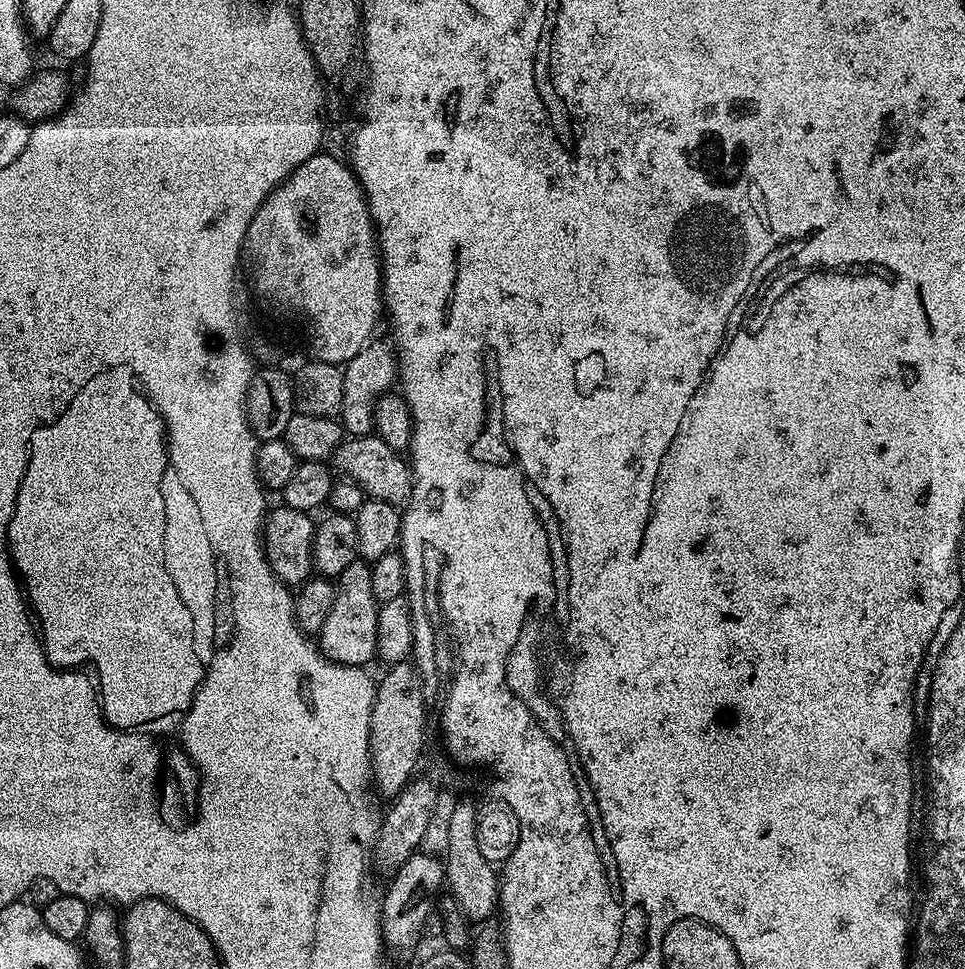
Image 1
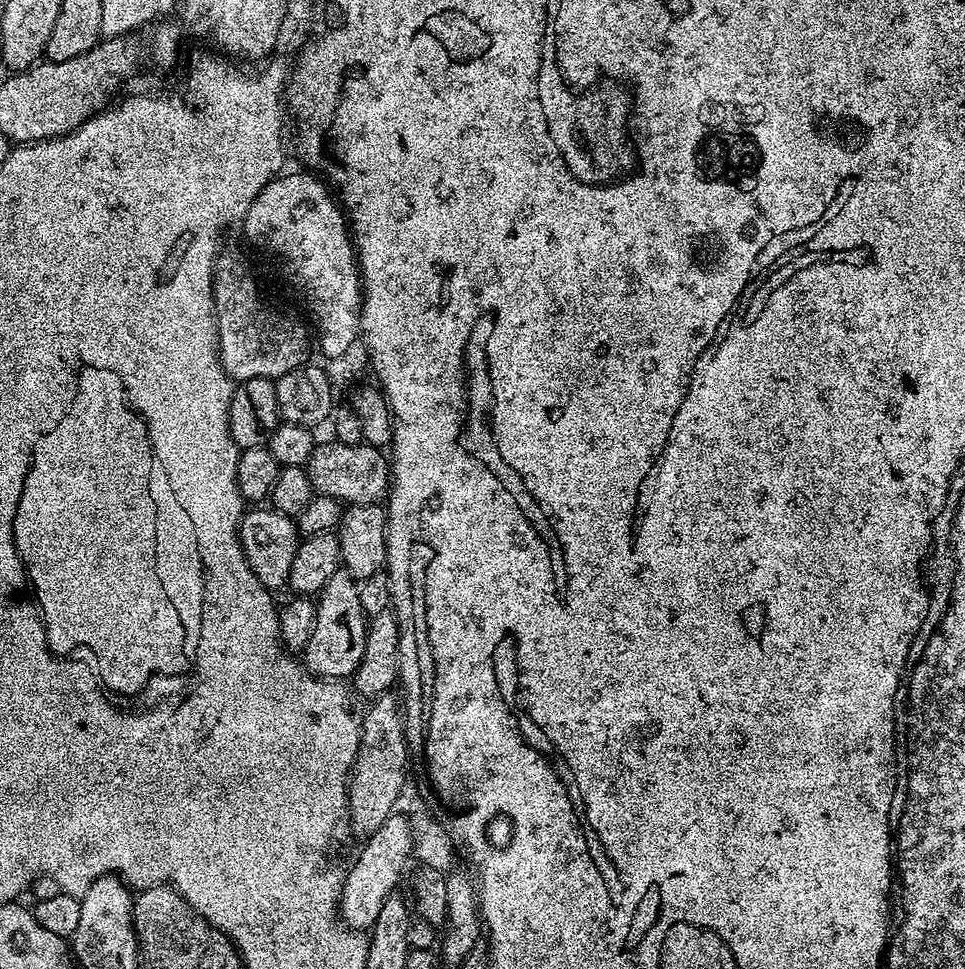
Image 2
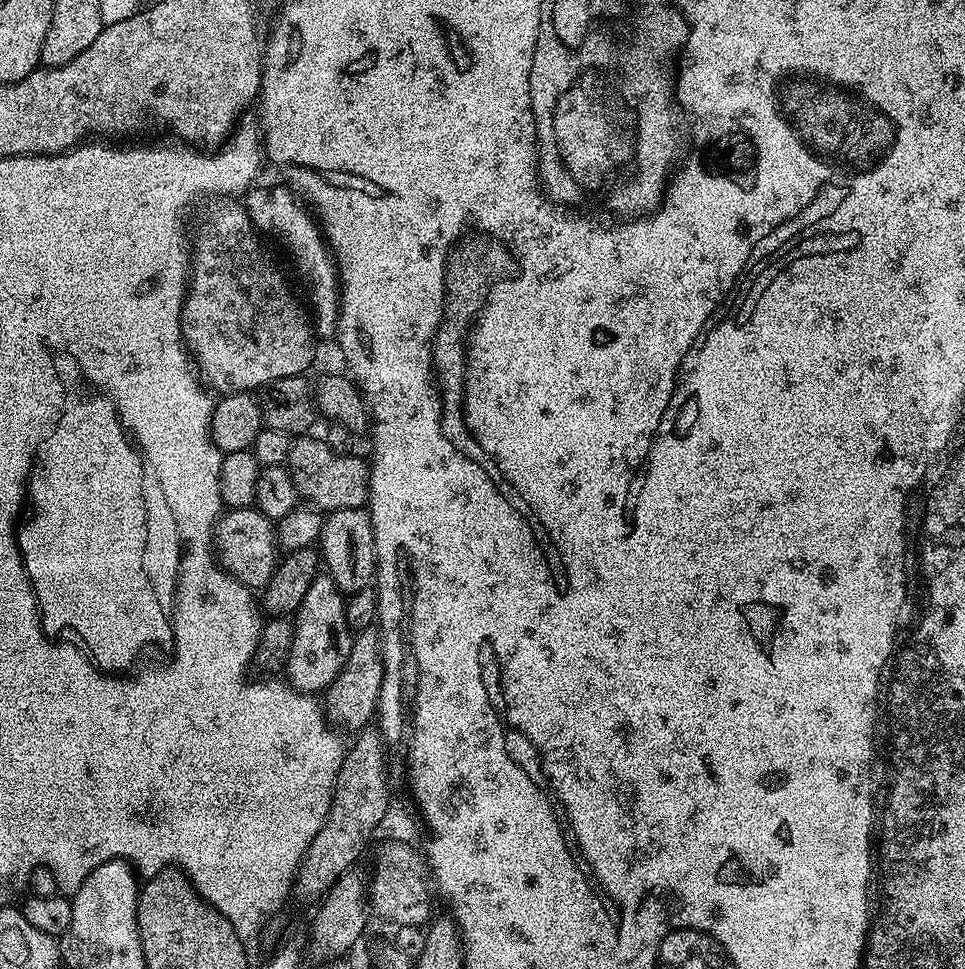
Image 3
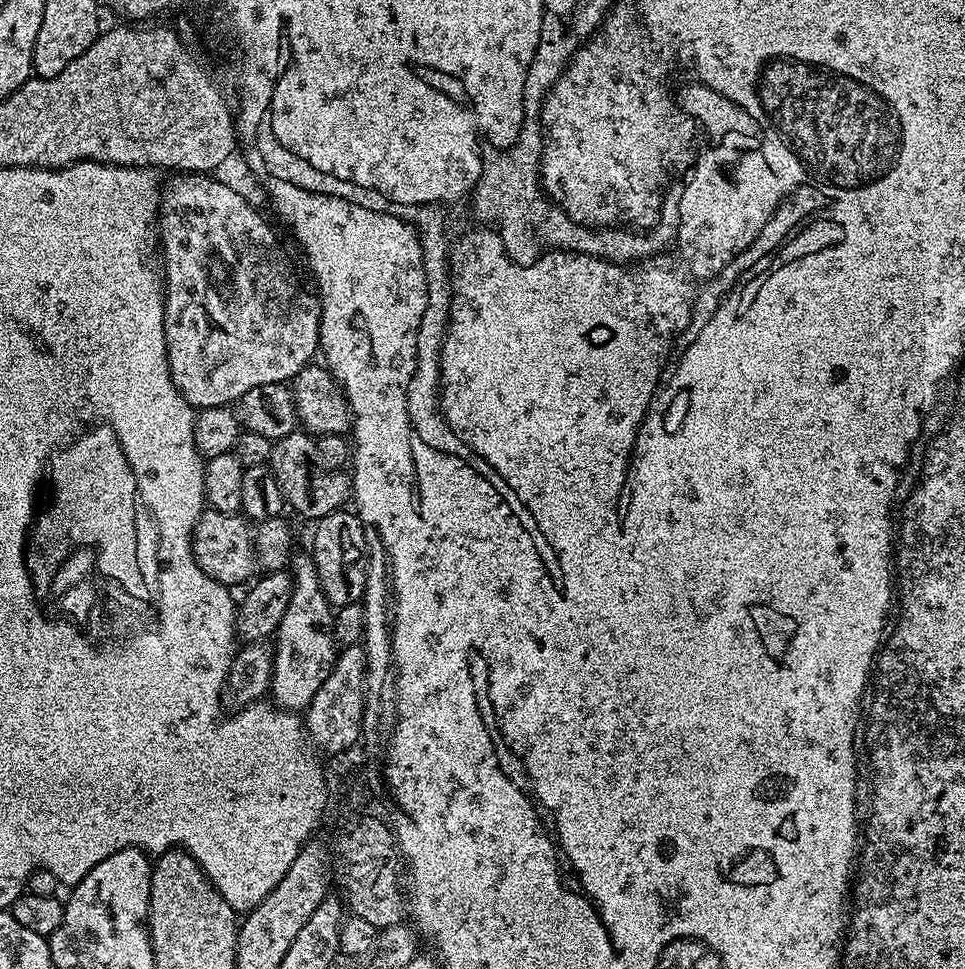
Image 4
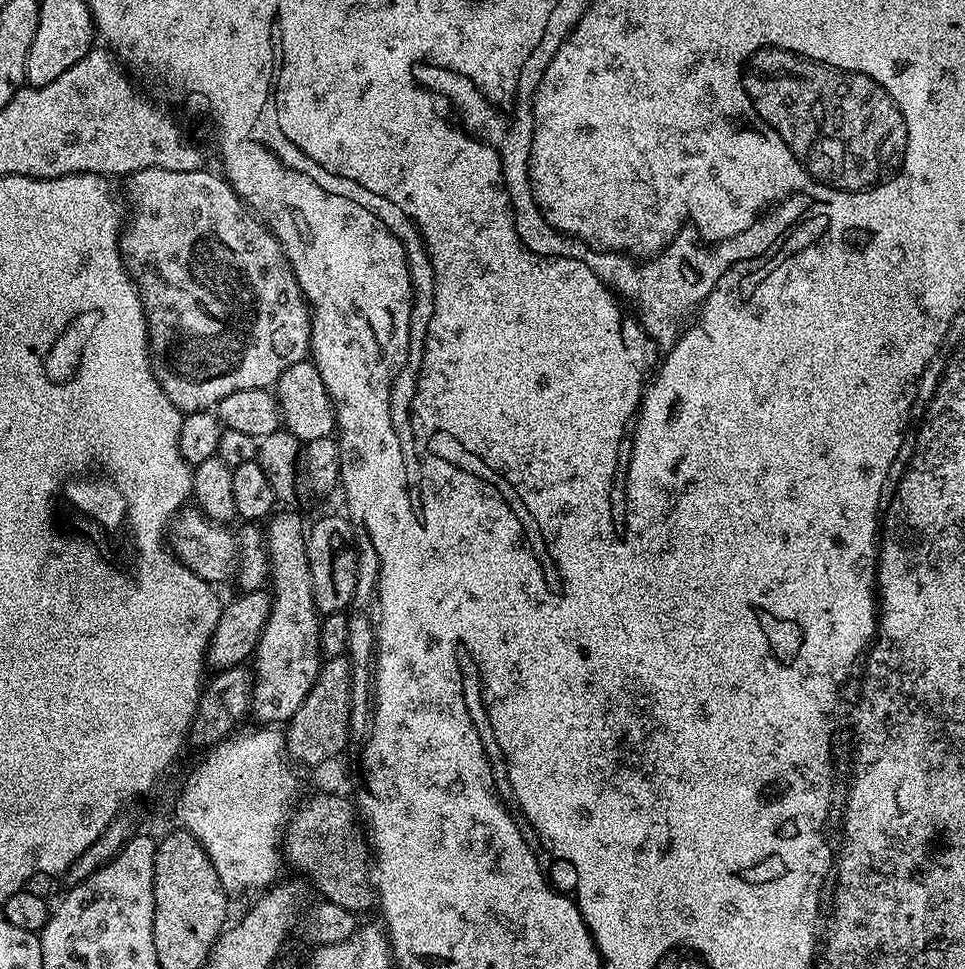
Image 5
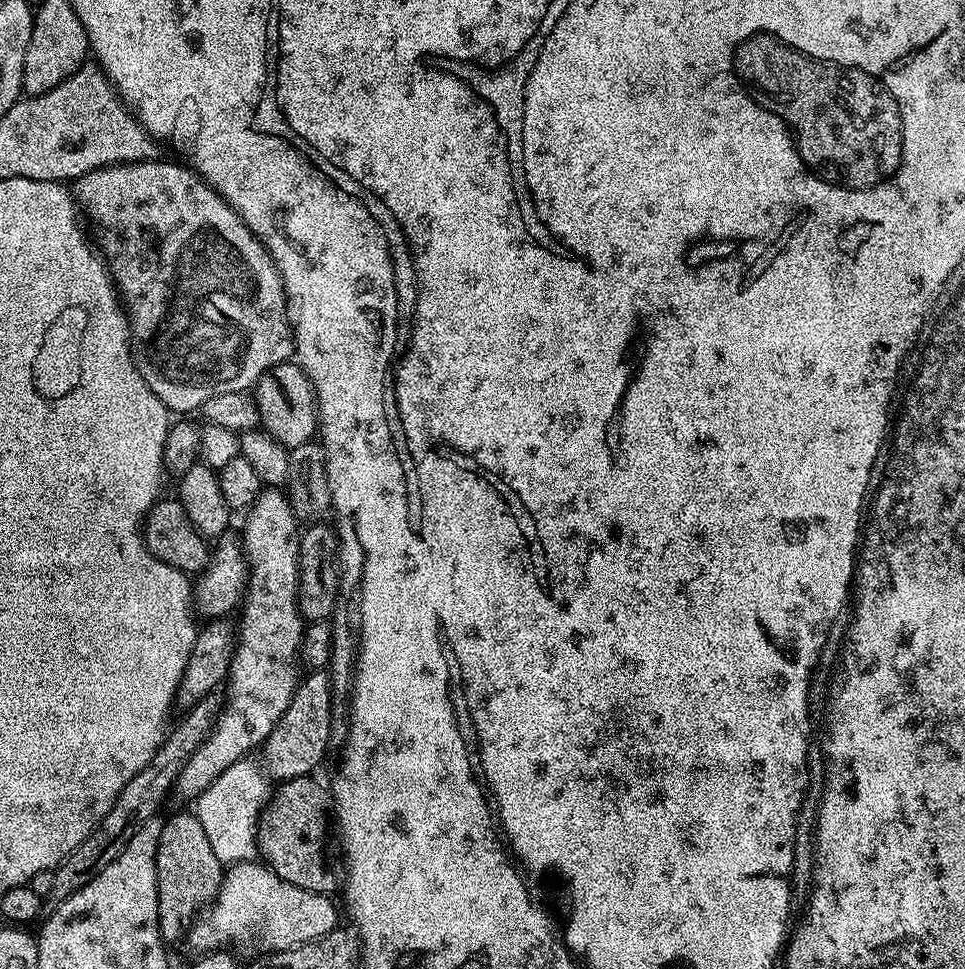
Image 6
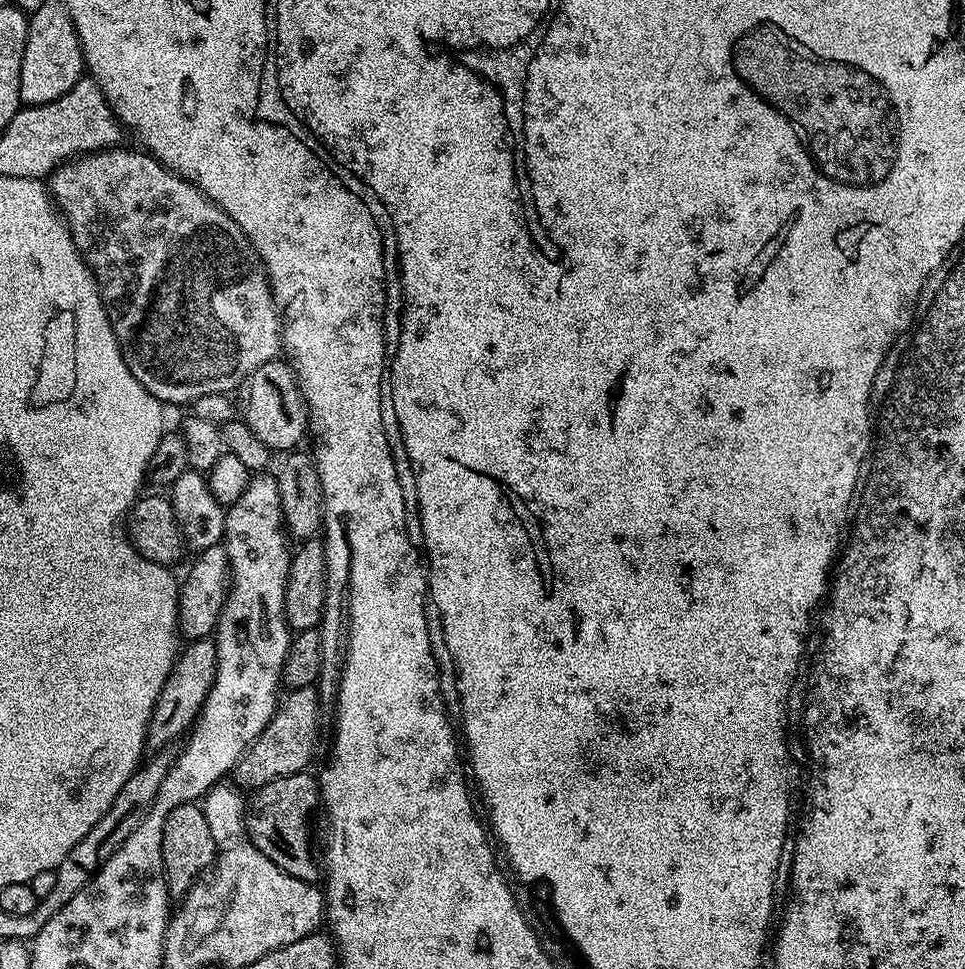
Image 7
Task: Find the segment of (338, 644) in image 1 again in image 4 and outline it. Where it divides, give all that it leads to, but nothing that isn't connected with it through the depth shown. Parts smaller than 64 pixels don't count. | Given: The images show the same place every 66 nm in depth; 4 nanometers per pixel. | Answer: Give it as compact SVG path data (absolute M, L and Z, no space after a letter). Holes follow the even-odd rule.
M297 551L290 560L292 597L286 614L276 627L274 643L276 657L272 671L270 696L279 707L294 713L307 709L308 704L318 694L322 682L330 678L336 667L338 641L334 631L334 609L322 590L318 570L307 551Z

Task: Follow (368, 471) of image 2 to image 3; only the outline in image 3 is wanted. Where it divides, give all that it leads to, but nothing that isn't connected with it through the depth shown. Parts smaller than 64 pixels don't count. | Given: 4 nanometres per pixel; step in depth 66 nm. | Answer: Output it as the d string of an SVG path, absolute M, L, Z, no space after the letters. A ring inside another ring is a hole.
M304 434L292 440L286 467L300 500L315 506L321 512L337 512L347 508L364 508L368 503L369 461L360 456L348 456L347 451L336 452L327 439L315 440L312 434Z

